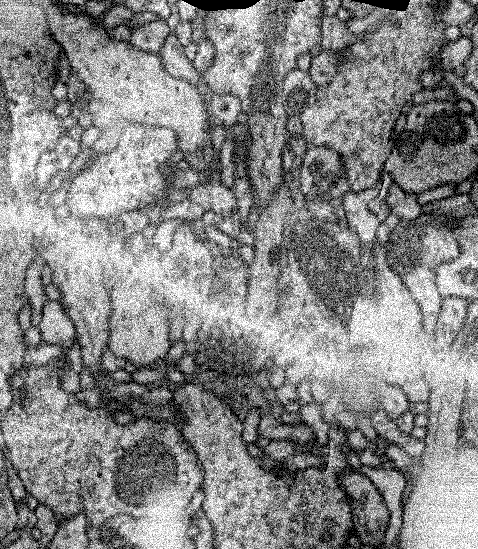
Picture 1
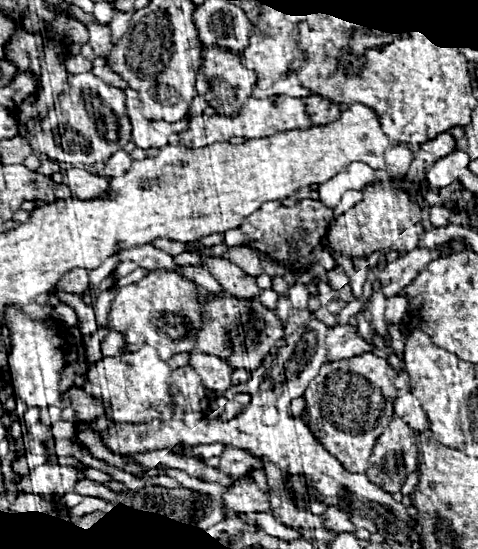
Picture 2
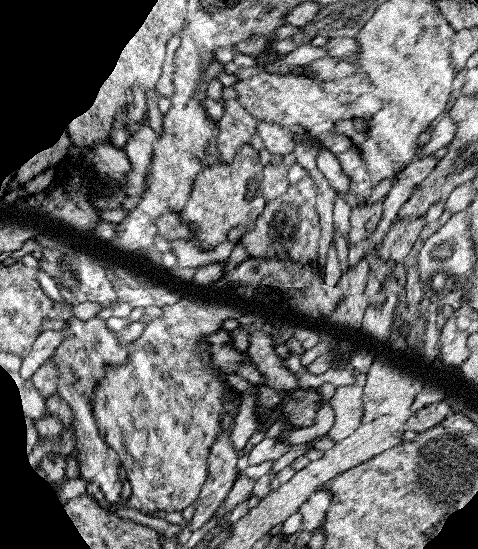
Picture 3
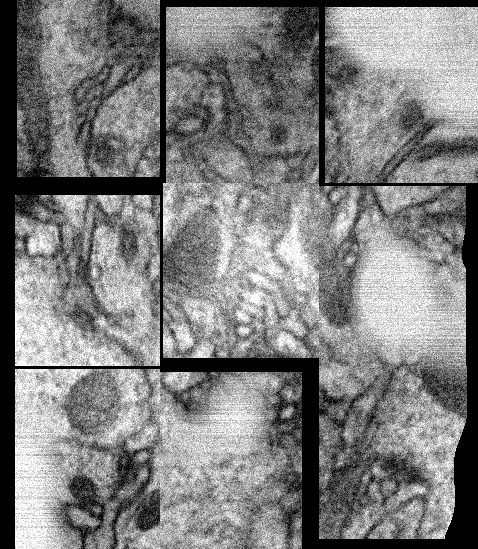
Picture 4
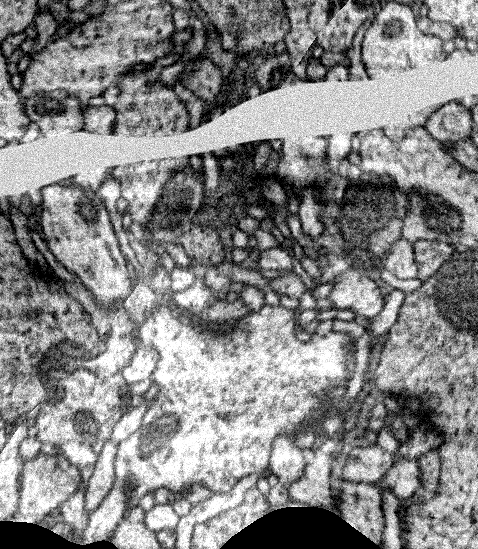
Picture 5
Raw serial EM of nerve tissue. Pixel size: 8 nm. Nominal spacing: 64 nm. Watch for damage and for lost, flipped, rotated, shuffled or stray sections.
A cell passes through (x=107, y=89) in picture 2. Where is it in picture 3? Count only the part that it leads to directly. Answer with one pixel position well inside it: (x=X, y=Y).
(x=445, y=263)

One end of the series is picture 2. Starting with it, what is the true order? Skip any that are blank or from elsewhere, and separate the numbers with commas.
2, 3, 1, 4, 5

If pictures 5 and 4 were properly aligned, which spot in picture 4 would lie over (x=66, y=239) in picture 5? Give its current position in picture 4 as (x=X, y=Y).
(x=108, y=285)

